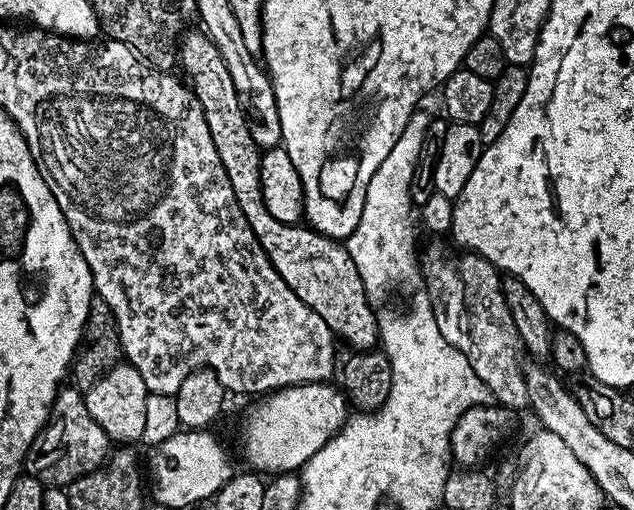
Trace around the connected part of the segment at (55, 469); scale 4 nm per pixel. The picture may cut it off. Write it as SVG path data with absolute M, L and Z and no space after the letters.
M71 385L61 386L48 417L44 430L37 435L24 458L23 470L27 475L45 487L67 488L76 479L105 466L110 458L110 440L102 425L90 417L83 391Z

